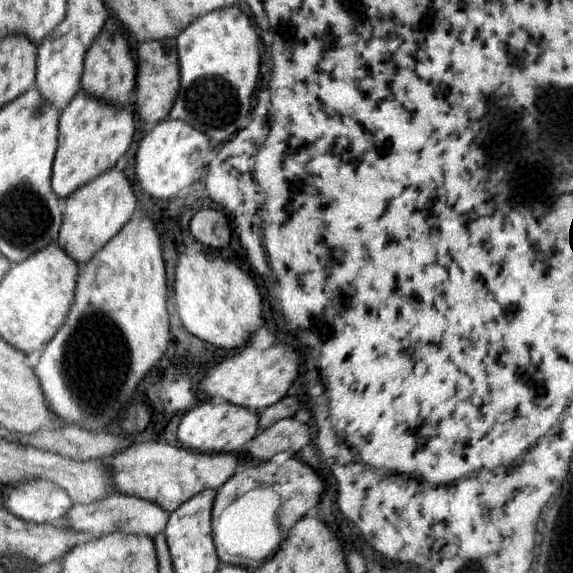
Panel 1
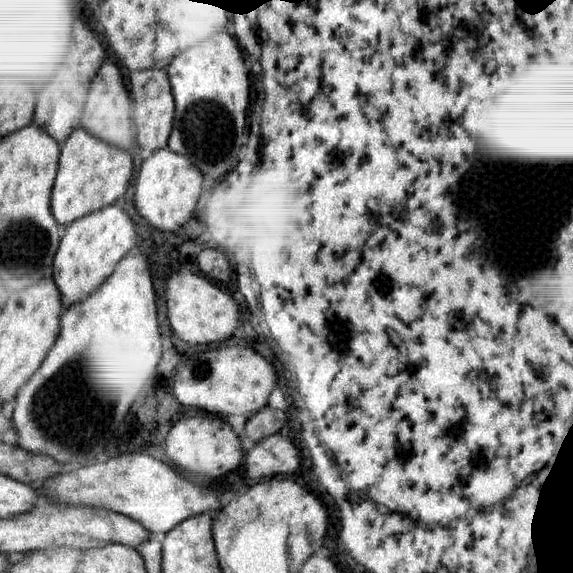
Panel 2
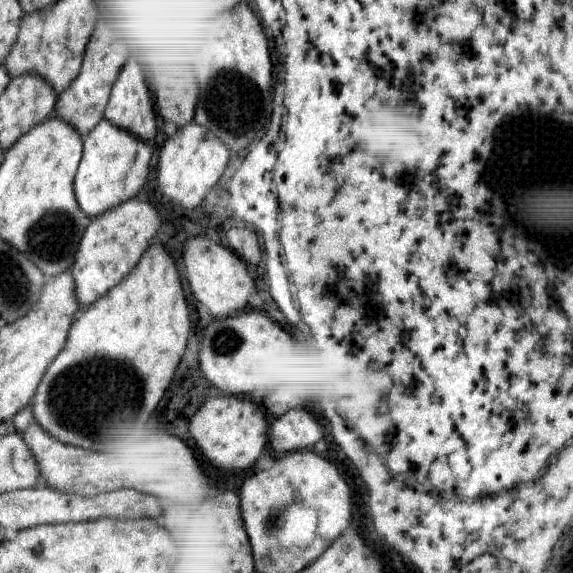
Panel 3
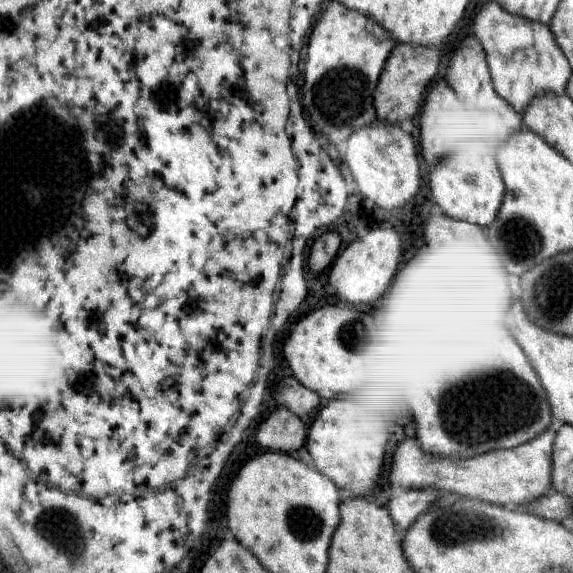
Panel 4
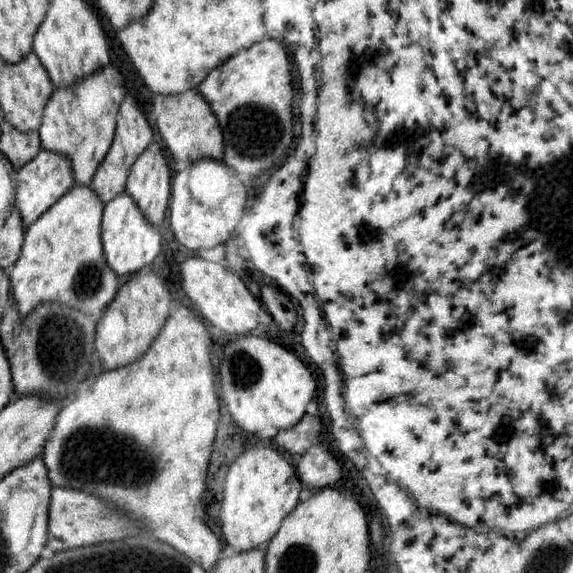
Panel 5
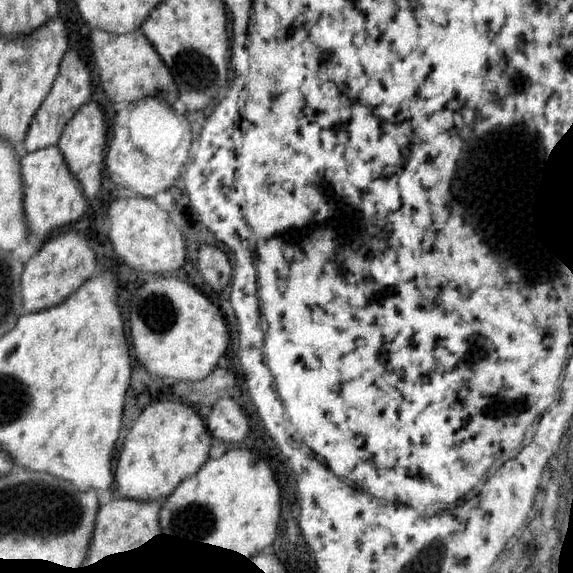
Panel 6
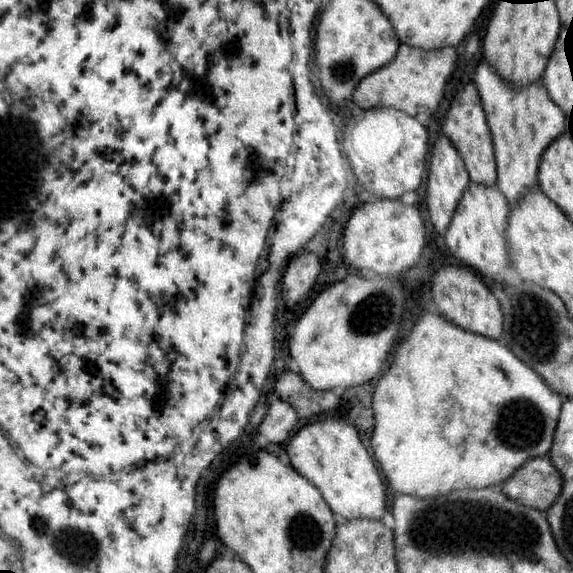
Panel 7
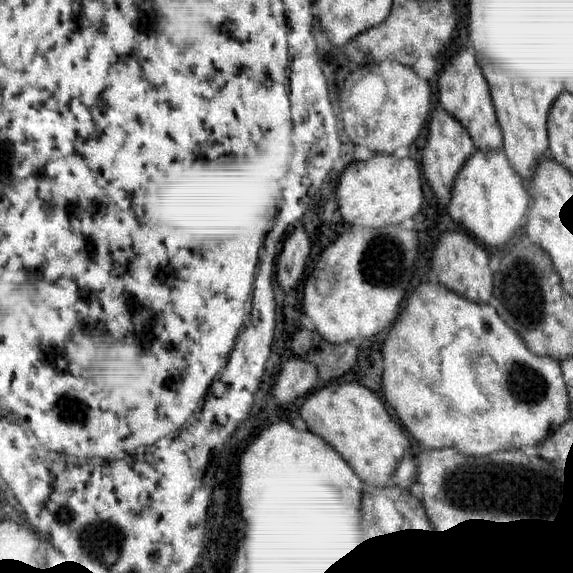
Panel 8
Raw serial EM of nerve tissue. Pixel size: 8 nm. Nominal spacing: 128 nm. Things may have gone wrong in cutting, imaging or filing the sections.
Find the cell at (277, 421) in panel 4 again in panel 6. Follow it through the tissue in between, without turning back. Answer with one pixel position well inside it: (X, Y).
(226, 422)

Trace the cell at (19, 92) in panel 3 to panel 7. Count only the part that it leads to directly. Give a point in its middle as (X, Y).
(564, 173)

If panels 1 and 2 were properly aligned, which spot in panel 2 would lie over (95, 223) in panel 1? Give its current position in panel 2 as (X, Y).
(94, 245)

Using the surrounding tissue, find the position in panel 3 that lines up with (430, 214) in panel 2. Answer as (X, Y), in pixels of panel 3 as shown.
(456, 186)

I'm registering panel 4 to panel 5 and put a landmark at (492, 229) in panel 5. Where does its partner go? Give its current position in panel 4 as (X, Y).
(122, 193)

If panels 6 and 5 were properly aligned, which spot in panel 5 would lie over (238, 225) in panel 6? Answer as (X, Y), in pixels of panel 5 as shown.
(300, 281)

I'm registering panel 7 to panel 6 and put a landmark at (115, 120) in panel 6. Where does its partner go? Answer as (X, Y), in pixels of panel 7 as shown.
(415, 135)

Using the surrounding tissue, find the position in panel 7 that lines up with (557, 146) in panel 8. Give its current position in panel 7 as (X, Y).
(554, 203)

